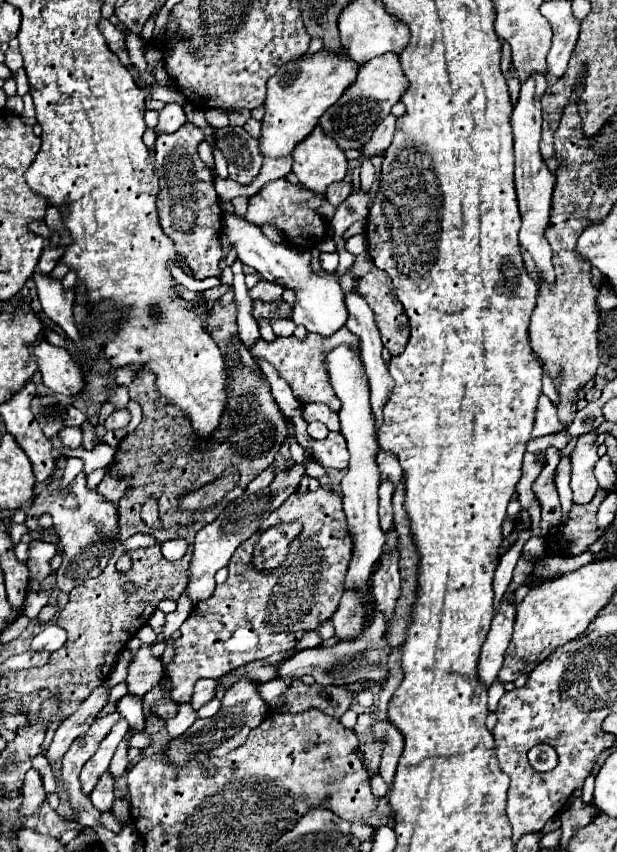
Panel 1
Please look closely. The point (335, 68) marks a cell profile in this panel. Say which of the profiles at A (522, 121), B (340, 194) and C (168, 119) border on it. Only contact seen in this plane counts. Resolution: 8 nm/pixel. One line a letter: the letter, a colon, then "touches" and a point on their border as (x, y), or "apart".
A: apart
B: apart
C: apart

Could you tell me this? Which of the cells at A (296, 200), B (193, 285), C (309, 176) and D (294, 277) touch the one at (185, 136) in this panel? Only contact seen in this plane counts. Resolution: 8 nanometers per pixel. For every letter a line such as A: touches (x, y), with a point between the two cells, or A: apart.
A: apart
B: touches (194, 277)
C: apart
D: touches (222, 224)

